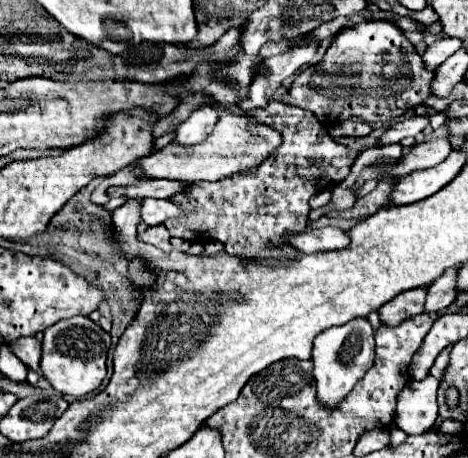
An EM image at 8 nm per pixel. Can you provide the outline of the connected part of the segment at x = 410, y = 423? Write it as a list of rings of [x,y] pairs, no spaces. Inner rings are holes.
[[[430,374],[424,380],[410,380],[398,396],[396,426],[406,434],[424,434],[430,430],[438,416],[436,390],[438,380]]]

